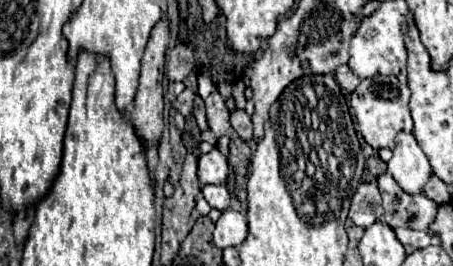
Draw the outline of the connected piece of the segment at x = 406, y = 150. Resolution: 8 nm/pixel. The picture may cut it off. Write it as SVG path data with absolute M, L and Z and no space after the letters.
M399 133L387 171L405 193L421 193L433 169L413 133Z

